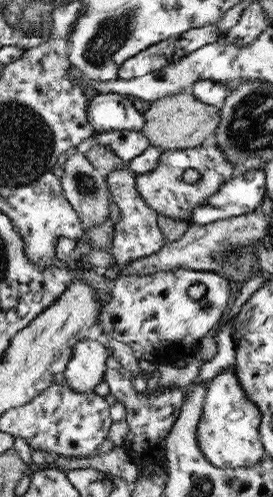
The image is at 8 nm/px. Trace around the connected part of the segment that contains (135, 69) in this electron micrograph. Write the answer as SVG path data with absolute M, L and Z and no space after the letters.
M216 24L174 35L165 41L157 42L156 45L149 46L137 56L125 61L120 68L120 77L124 80L130 80L154 73L173 62L178 62L204 45L223 39L223 37L224 34Z

